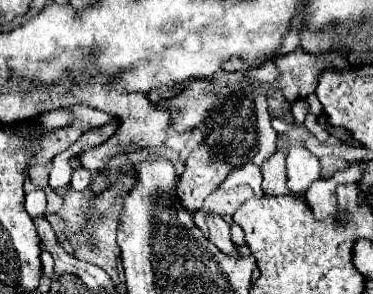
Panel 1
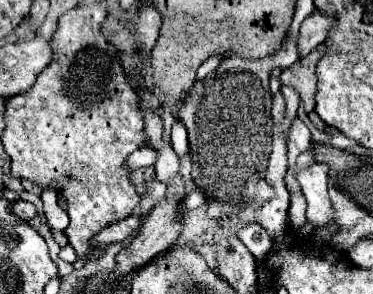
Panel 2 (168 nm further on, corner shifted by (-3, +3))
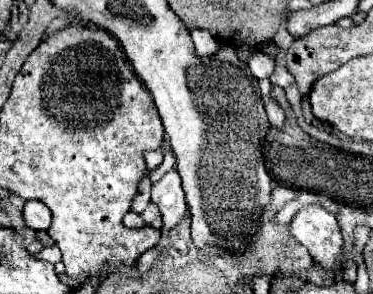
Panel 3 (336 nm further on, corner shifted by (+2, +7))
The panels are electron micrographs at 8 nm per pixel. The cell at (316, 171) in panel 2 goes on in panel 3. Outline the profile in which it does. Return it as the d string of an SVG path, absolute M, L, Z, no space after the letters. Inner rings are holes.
M317 204L305 206L295 214L291 222L291 234L325 270L337 272L339 264L345 260L343 236L337 218Z

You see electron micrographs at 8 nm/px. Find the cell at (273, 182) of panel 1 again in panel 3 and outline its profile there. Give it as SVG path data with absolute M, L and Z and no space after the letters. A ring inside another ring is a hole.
M275 62L275 70L273 70L273 74L269 76L269 80L271 80L271 84L277 84L277 86L281 86L281 88L287 88L289 84L293 84L293 76L291 76L289 70L287 70L285 66L281 66L279 62Z

